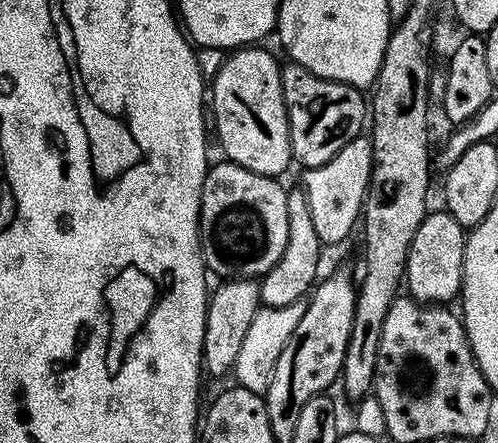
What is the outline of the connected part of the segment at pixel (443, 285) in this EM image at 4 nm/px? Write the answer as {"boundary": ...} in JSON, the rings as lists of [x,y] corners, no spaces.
{"boundary":[[[444,211],[426,212],[405,264],[405,280],[408,296],[427,305],[445,305],[461,292],[461,280],[465,274],[465,238],[467,230]]]}

